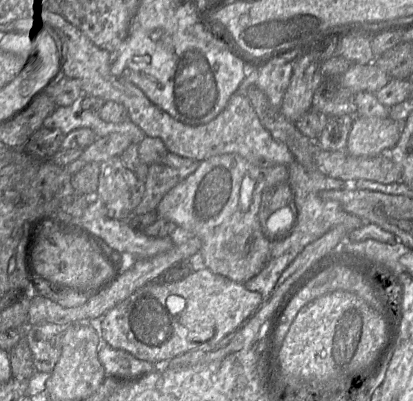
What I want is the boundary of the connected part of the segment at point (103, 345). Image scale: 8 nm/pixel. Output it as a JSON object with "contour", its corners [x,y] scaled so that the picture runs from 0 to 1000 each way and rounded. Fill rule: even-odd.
{"contour":[[[245,843],[237,888],[259,938],[293,948],[334,945],[378,923],[373,905],[334,895],[300,873],[278,870]]]}

